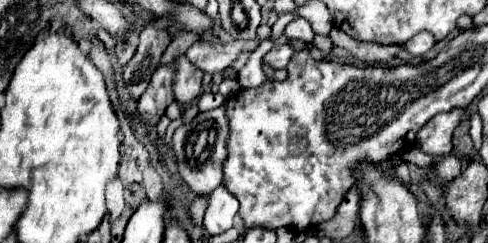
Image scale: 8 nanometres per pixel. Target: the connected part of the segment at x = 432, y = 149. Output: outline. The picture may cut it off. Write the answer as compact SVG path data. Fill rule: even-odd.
M454 109L450 113L440 113L426 123L426 127L418 133L418 147L434 157L452 151L452 133L460 125L464 109Z

